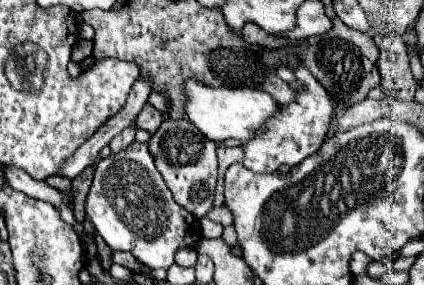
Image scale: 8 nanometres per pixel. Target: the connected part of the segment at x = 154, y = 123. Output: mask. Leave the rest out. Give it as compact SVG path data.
M146 103L146 105L142 107L142 111L138 113L134 125L136 125L138 129L144 129L144 131L148 131L148 133L154 133L154 131L160 127L160 123L162 123L162 115L160 115L150 103Z

